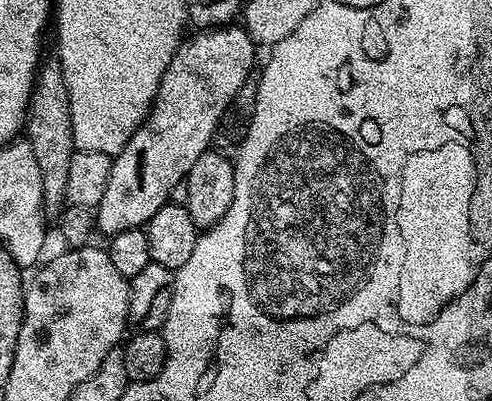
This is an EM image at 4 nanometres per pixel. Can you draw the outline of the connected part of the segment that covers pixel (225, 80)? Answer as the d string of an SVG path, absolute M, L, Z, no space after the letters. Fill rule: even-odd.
M232 23L222 28L208 28L206 31L195 31L192 37L184 36L179 45L175 49L175 53L171 55L171 61L165 67L163 78L155 92L155 101L151 104L151 109L144 118L142 125L136 130L135 134L124 144L124 147L118 154L113 157L111 162L111 170L109 171L109 183L105 183L105 195L101 195L101 203L94 210L95 224L100 234L107 233L108 238L115 237L121 231L129 231L130 229L142 229L148 221L153 219L153 215L157 215L157 211L161 211L163 205L168 204L172 200L171 192L175 188L184 184L187 172L193 167L193 163L197 163L197 159L201 159L201 155L206 153L212 144L211 136L215 133L215 128L219 125L219 120L223 117L223 112L227 109L227 104L234 99L239 93L239 88L247 81L247 76L251 73L251 68L255 65L255 50L257 45L252 41L250 34L242 24Z

